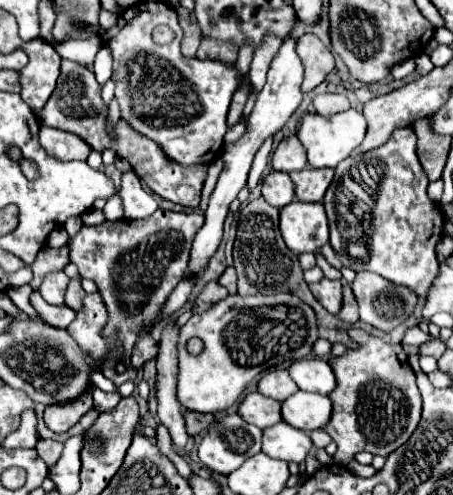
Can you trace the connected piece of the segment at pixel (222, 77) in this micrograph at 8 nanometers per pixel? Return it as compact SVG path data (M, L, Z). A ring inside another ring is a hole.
M138 1L136 5L124 9L118 17L118 23L112 29L82 29L72 35L72 39L88 39L92 35L100 35L102 45L108 45L108 49L114 55L114 75L116 81L116 99L122 109L122 119L126 119L136 131L142 131L142 135L154 139L160 143L160 147L166 151L170 159L182 165L196 165L196 163L210 163L218 153L222 151L224 135L226 135L226 115L232 101L232 95L238 87L238 71L236 65L228 67L226 63L212 61L212 59L190 59L180 53L180 41L182 41L182 29L178 25L178 15L174 7L162 1ZM156 25L168 25L174 29L176 39L170 45L156 45L152 41L152 29Z

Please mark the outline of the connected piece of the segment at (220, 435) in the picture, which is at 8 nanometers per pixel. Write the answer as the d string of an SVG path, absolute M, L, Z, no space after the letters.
M226 415L222 417L202 439L200 449L198 449L198 457L200 461L212 469L214 473L220 475L230 475L232 471L236 471L248 457L254 457L256 453L262 451L262 431L250 423L246 423L240 415Z

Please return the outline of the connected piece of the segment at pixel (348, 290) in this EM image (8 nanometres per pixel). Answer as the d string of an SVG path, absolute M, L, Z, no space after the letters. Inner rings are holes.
M346 285L344 287L344 303L342 303L342 311L338 313L342 321L346 323L356 323L358 321L358 303L356 303L356 297L352 293L352 287Z

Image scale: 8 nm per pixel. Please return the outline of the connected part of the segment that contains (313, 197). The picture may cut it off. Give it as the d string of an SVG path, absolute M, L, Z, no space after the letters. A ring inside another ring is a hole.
M324 167L324 169L300 169L290 173L294 185L296 185L296 197L300 201L322 201L328 185L332 183L334 171Z

